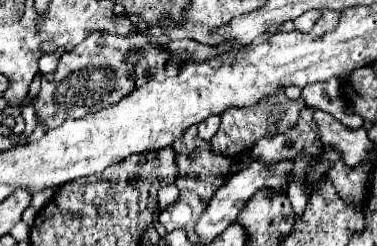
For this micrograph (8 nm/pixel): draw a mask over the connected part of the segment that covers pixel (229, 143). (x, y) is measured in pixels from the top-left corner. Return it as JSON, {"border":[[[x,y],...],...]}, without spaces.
{"border":[[[284,93],[280,95],[272,95],[262,99],[258,105],[254,105],[252,109],[228,109],[226,113],[222,113],[222,123],[218,133],[212,137],[212,149],[218,155],[228,157],[236,157],[242,155],[246,151],[252,149],[252,145],[262,139],[262,137],[274,137],[278,133],[284,133],[288,129],[292,129],[298,121],[300,111],[306,107],[304,99],[298,101],[290,101]]]}

